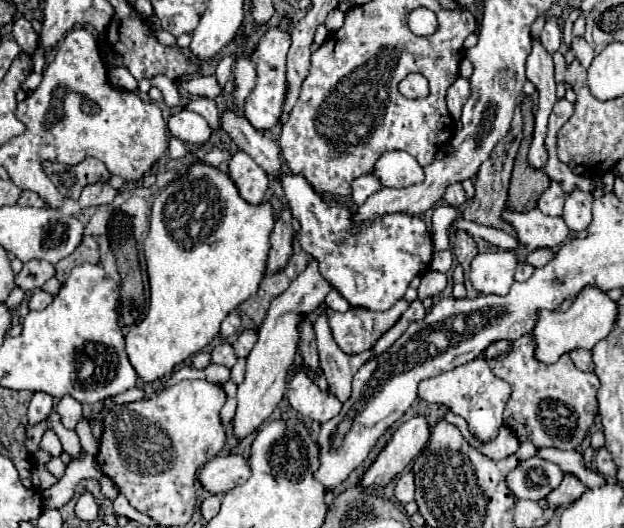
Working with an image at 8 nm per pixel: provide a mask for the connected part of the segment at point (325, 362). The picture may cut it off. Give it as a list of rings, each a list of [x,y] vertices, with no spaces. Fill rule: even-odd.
[[[322,312],[316,318],[314,330],[316,330],[316,342],[318,342],[320,368],[328,380],[330,390],[338,396],[340,402],[344,402],[350,396],[352,376],[358,372],[360,366],[364,366],[374,358],[374,350],[366,350],[358,354],[358,358],[350,358],[348,354],[344,354],[330,334],[326,312]]]

